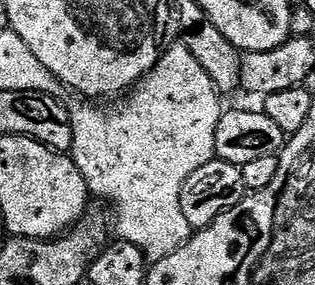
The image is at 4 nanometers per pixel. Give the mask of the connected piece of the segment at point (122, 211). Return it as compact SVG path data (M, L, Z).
M175 42L164 52L157 66L153 66L153 70L141 77L129 94L116 103L120 103L116 108L98 108L100 105L95 102L70 105L73 126L70 157L77 170L81 170L88 193L92 197L104 196L115 203L113 228L119 231L118 239L133 242L148 261L173 254L173 250L180 248L193 234L181 210L181 190L201 166L216 159L217 126L225 111L225 105L219 99L221 93L201 63L182 42Z

